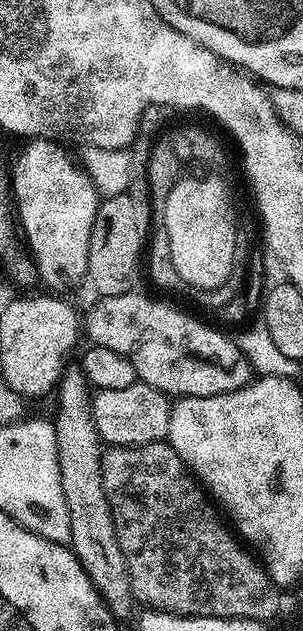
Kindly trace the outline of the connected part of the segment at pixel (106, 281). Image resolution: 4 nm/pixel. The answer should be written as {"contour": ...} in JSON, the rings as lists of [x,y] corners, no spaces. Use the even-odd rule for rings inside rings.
{"contour":[[[108,195],[97,209],[93,229],[89,237],[89,265],[87,279],[99,290],[100,296],[126,295],[136,290],[135,282],[141,275],[141,264],[145,259],[145,248],[152,230],[152,212],[138,208],[131,196]]]}

